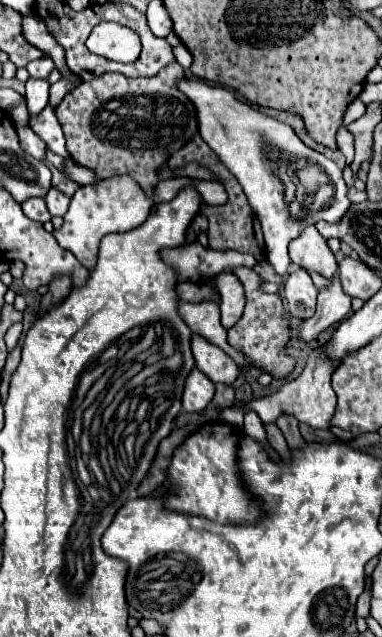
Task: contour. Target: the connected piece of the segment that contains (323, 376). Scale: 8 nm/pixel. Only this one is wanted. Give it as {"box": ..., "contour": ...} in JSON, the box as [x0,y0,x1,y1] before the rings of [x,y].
{"box":[220,347,338,429],"contour":[[[316,347],[310,351],[308,361],[304,371],[294,379],[284,383],[276,393],[262,397],[262,399],[252,399],[244,410],[236,410],[233,408],[225,409],[220,414],[220,421],[226,422],[238,428],[243,429],[244,415],[248,411],[256,411],[258,417],[262,419],[262,423],[272,423],[278,419],[278,413],[290,413],[294,415],[298,421],[308,423],[312,429],[328,429],[330,427],[330,419],[334,415],[334,407],[336,407],[336,393],[330,387],[330,377],[336,371],[338,363],[328,359],[324,353],[324,347]]]}

